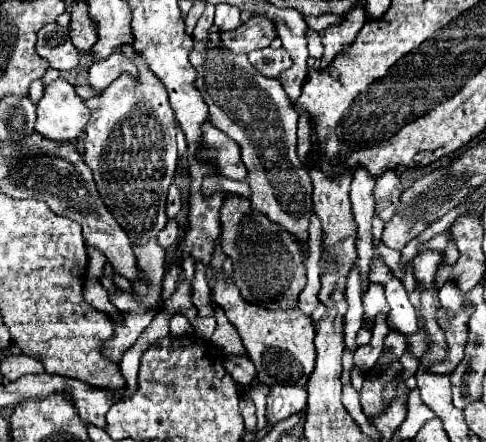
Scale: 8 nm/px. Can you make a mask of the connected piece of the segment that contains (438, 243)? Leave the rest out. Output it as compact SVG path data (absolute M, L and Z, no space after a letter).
M445 231L445 233L441 233L441 235L433 237L433 239L429 239L427 243L423 243L423 247L425 247L425 249L435 249L435 251L439 251L439 253L443 255L443 249L445 249L447 239L449 239L449 233Z

